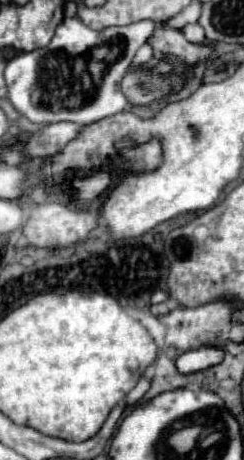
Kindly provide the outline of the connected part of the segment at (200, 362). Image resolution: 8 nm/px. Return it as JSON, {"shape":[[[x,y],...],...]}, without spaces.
{"shape":[[[201,345],[195,349],[189,349],[185,353],[181,353],[175,361],[175,367],[181,375],[191,375],[191,373],[199,373],[205,371],[209,367],[215,367],[219,363],[223,363],[225,359],[225,351],[219,345]]]}

